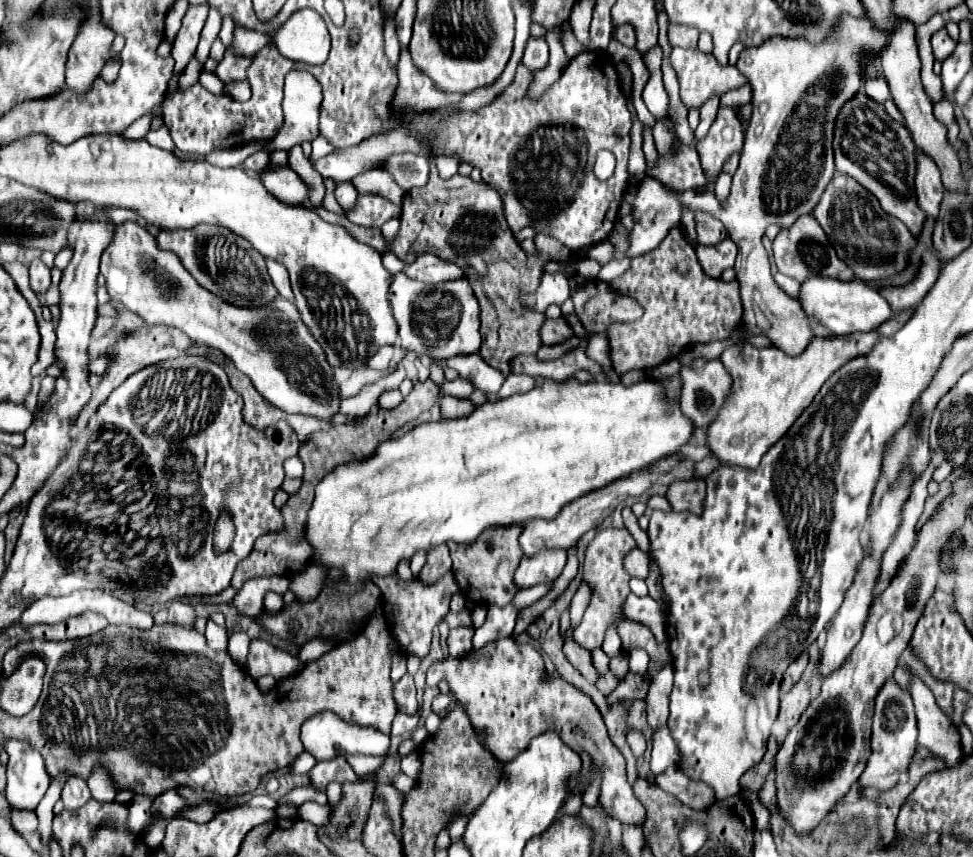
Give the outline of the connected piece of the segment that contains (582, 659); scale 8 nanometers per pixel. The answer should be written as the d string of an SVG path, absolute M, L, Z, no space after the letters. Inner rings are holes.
M567 638L567 640L565 640L565 656L567 656L567 660L569 660L591 684L595 682L595 678L597 678L599 674L595 672L593 664L591 664L591 654L589 654L585 648L581 648L575 640Z

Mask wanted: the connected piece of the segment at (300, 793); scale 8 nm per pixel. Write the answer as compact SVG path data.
M307 786L307 788L293 788L291 792L287 792L285 796L277 798L277 806L301 806L303 802L307 800L313 800L313 802L319 802L319 804L327 804L327 796L325 792L317 792L313 786Z

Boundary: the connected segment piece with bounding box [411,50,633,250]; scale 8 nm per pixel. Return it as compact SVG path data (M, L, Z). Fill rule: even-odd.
M589 50L587 52L581 52L579 56L575 56L569 66L565 68L565 72L561 74L561 78L539 98L539 100L531 100L529 94L527 94L527 86L531 82L531 72L521 64L517 68L517 76L513 80L513 84L491 104L491 106L485 106L483 110L479 112L465 112L465 114L447 114L447 116L439 116L435 114L433 110L425 110L421 112L419 116L413 116L411 122L413 122L413 128L417 132L423 132L423 134L429 134L433 146L435 146L435 156L439 154L459 154L461 160L465 162L471 162L473 166L479 166L481 168L481 176L483 180L493 186L501 198L503 198L503 204L505 204L505 218L511 226L511 230L523 230L525 226L533 226L537 228L539 232L547 232L549 236L555 236L559 242L567 244L571 250L583 250L583 248L589 248L589 246L595 246L597 242L603 242L611 236L613 228L615 228L615 220L617 220L617 210L619 210L619 204L625 196L625 190L627 190L627 180L631 178L627 174L627 162L629 162L629 146L631 146L631 126L633 126L633 114L627 110L625 106L625 98L621 94L621 86L619 86L619 74L613 66L613 62L607 58L607 54L591 54ZM599 150L609 150L615 154L617 158L617 166L615 166L615 174L607 180L599 180L593 172L593 164L595 164L595 156Z

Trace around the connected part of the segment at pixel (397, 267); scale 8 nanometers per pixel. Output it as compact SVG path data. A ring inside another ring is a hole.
M387 248L387 250L383 252L383 266L385 266L391 274L395 274L395 272L401 272L405 264L403 264L403 262L401 262L401 260Z

